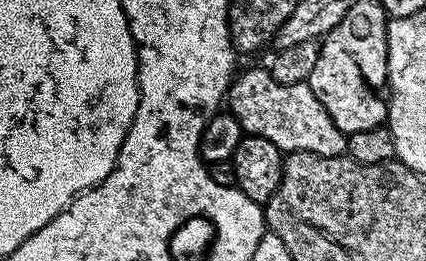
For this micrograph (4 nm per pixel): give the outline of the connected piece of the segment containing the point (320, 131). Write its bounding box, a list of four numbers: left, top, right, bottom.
[225,67,348,156]

